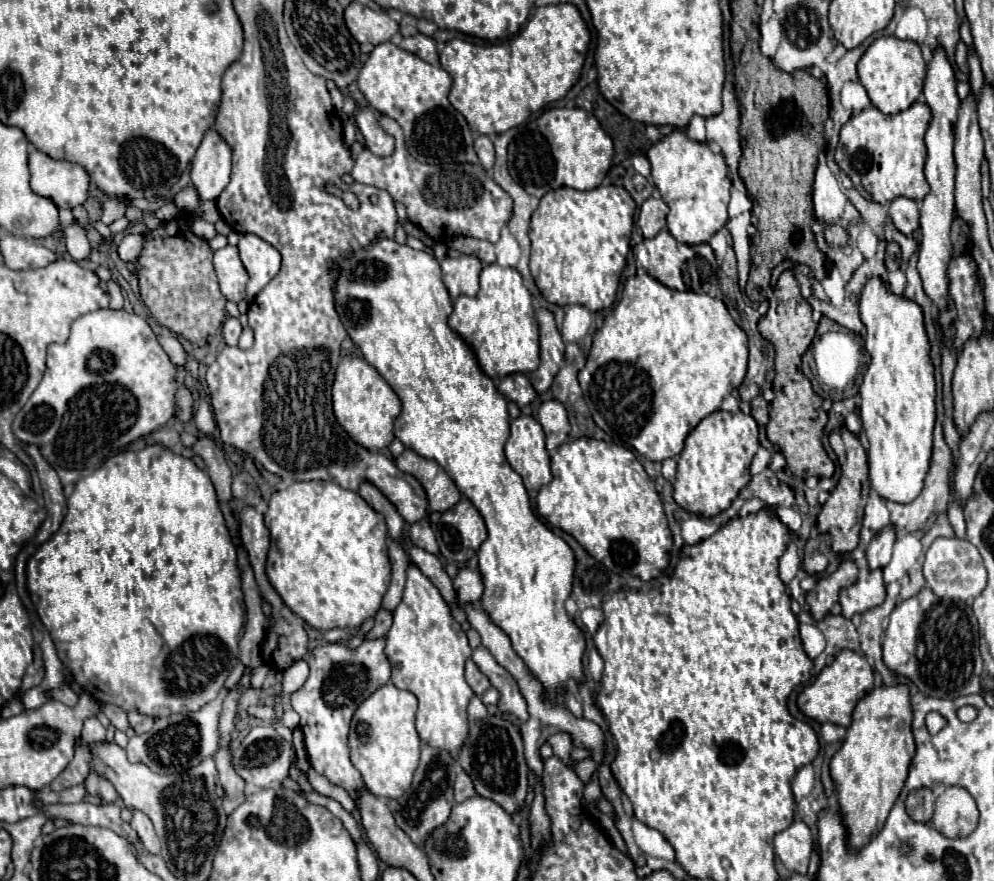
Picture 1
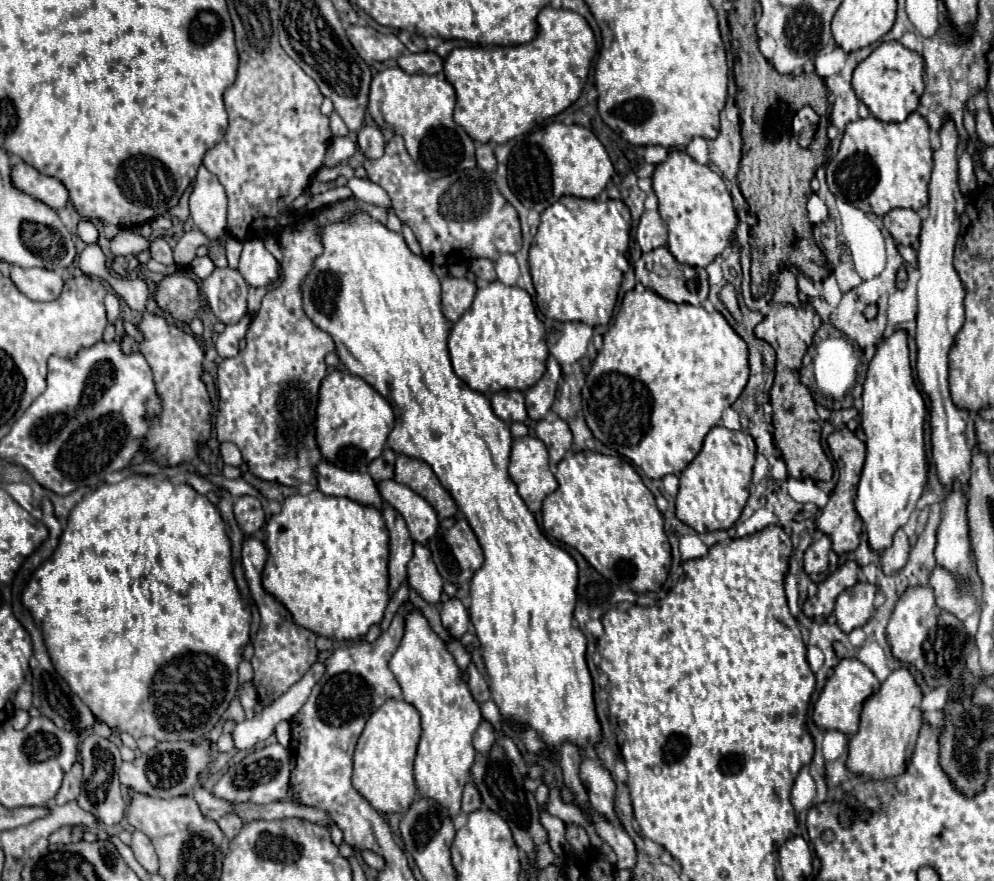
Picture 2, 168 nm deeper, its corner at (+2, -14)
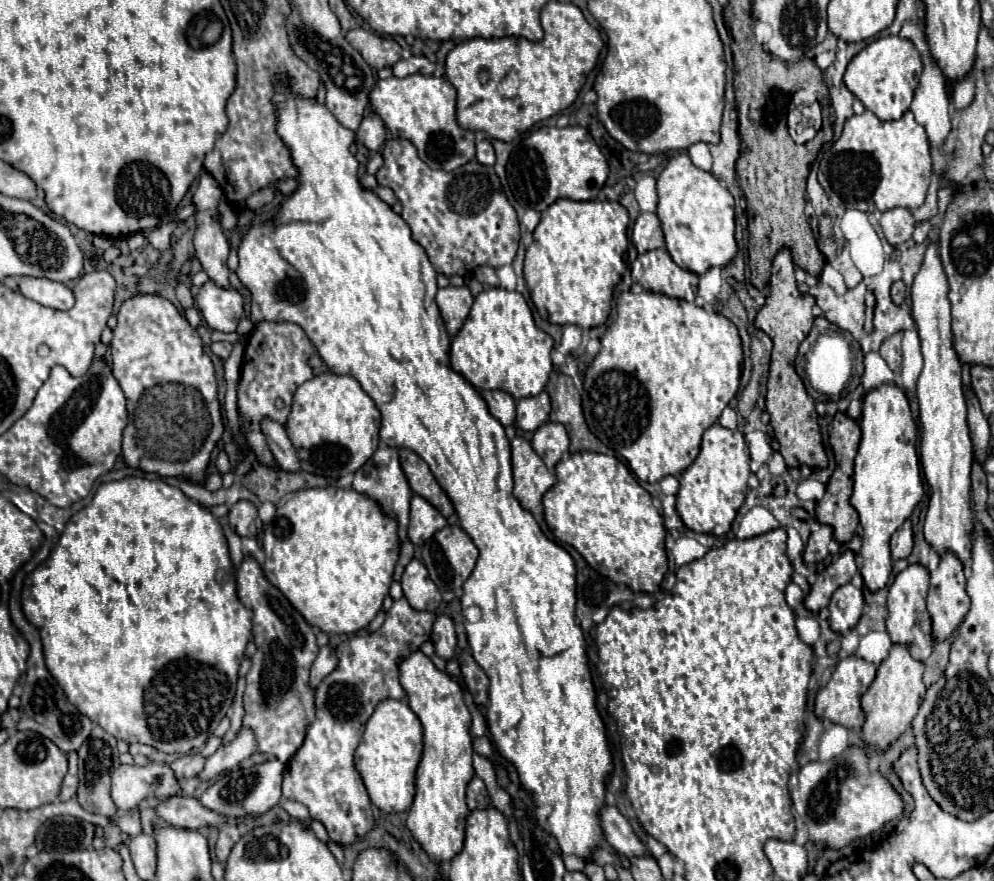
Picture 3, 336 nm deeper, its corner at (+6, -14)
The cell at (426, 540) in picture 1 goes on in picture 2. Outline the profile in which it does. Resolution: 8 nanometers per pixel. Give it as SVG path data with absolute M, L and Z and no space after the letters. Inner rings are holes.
M414 544L414 556L408 562L408 584L426 602L438 604L442 596L442 578L432 564L432 554L422 544Z

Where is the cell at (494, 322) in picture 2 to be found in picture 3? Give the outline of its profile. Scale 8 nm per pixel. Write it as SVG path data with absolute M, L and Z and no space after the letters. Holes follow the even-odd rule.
M492 286L474 298L464 326L452 338L450 366L476 390L504 390L520 400L536 396L546 386L552 370L552 344L554 340L536 328L530 306L520 292Z

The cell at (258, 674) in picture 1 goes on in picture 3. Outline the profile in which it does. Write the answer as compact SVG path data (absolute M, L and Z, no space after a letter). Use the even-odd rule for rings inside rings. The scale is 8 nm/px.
M194 752L194 754L188 754L188 756L174 760L172 770L180 778L190 778L190 776L198 776L204 770L204 764L206 764L206 758L200 752Z

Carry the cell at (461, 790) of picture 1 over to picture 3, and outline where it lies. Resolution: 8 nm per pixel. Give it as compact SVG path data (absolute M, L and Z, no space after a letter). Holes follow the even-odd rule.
M474 776L468 784L468 790L466 790L466 802L468 802L468 808L470 810L476 810L476 808L486 808L488 806L488 796L486 796L486 786L484 782Z

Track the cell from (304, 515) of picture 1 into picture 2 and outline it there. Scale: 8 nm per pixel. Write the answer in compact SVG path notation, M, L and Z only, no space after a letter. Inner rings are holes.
M314 490L310 492L308 496L302 496L302 494L294 494L294 496L288 496L282 504L282 512L272 516L266 524L266 548L268 548L268 560L266 560L266 566L264 566L264 572L262 572L262 584L264 588L276 596L292 614L294 622L298 626L304 626L320 636L326 636L326 638L336 638L336 640L356 640L360 636L366 636L368 628L372 624L378 624L384 616L384 610L388 606L388 530L386 530L386 524L384 524L384 518L380 514L378 508L374 506L364 506L364 504L358 504L350 498L334 498L334 496L326 496L322 494L320 490Z

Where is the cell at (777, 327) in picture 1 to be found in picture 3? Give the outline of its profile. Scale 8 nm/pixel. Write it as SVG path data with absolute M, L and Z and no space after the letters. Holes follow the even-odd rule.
M780 250L772 262L772 278L770 278L770 294L766 304L754 318L754 326L770 336L774 342L772 364L768 376L768 392L766 392L766 412L770 414L770 426L774 428L774 438L780 444L778 452L784 456L788 468L810 466L810 468L826 468L828 458L822 446L818 414L814 410L814 400L808 396L802 378L794 370L794 358L800 342L808 336L814 324L814 298L810 294L800 294L794 280L794 264L788 250Z

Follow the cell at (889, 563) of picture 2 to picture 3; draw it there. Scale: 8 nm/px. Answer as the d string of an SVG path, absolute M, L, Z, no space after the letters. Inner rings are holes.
M904 522L904 524L892 534L890 552L892 552L892 560L908 558L908 554L912 552L912 526L910 526L910 522Z

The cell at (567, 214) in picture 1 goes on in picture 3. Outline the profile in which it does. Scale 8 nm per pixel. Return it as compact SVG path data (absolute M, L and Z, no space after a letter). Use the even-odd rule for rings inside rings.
M558 198L540 214L540 224L534 230L534 242L526 250L524 280L538 314L552 324L576 324L594 328L608 320L614 286L620 282L628 264L624 258L628 248L628 210L616 201L588 200L576 202Z

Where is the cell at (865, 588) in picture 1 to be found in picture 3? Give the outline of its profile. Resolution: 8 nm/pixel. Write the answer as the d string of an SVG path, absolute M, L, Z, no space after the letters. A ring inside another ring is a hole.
M854 584L840 586L834 592L828 610L830 610L830 628L834 632L846 632L854 628L864 610L862 590L856 588Z

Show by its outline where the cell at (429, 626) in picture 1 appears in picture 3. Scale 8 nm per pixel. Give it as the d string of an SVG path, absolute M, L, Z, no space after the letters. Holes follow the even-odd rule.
M414 650L402 658L398 670L408 706L424 726L424 750L416 770L416 796L406 824L412 830L412 836L436 862L448 862L462 850L464 842L464 822L468 814L466 786L474 776L470 734L472 716L464 704L458 682L438 670L422 650Z

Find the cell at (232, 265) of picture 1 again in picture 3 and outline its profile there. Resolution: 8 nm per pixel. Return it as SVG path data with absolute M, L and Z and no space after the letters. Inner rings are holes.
M212 280L200 288L196 306L204 322L218 332L234 332L244 312L244 300L240 292L234 288L222 288Z

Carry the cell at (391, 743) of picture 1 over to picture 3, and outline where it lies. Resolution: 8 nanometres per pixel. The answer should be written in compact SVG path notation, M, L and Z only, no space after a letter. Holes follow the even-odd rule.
M382 700L356 748L354 764L368 790L370 802L382 812L404 812L414 800L414 772L422 754L422 724L404 700Z

